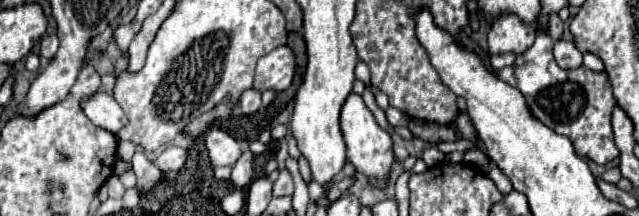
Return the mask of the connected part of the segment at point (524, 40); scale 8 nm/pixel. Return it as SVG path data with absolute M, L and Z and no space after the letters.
M500 16L488 32L488 52L524 54L536 40L536 26L520 22L518 16Z

